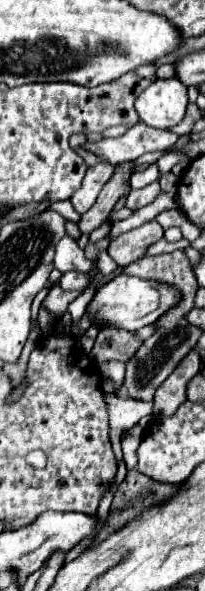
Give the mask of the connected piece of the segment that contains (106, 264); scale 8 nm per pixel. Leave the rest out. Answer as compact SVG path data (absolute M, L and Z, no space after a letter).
M101 250L99 256L97 256L97 270L99 270L99 274L101 274L101 276L107 276L107 274L111 274L115 268L117 268L117 264L109 258L109 254L107 254L105 250Z

